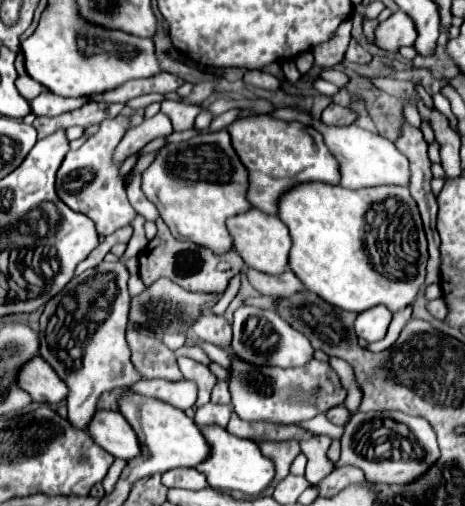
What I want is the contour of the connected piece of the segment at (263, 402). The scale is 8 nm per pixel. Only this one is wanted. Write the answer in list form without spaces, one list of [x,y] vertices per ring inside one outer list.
[[[232,356],[230,366],[230,392],[232,406],[244,420],[268,420],[276,424],[294,424],[302,420],[310,420],[320,412],[328,412],[334,406],[340,406],[346,398],[346,390],[340,384],[338,374],[332,366],[312,360],[302,368],[280,370],[274,366],[248,366],[246,362],[238,362]]]

